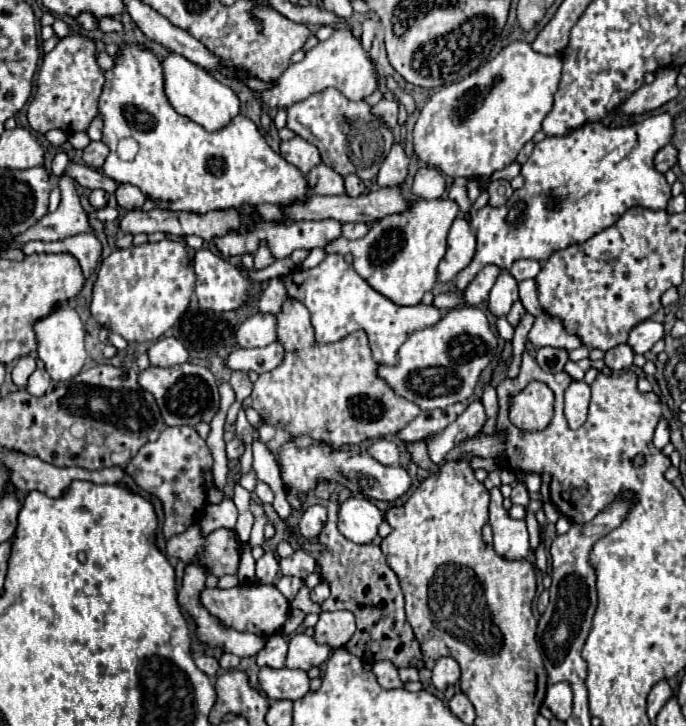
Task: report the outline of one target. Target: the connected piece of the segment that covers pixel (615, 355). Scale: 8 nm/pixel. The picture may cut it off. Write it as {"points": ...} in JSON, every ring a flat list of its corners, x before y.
{"points":[[617,345,605,353,603,361,611,371,623,371,633,365,633,351,627,345]]}

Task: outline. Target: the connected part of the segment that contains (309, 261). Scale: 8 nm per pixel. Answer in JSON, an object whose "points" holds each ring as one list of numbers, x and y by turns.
{"points":[[313,249,313,251,309,253,309,257,299,265,299,269,313,269,313,267,317,267,325,257,327,257,327,253,325,253,323,249]]}

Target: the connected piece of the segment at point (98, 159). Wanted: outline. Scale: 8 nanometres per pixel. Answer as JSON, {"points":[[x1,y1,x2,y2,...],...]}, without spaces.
{"points":[[93,141,93,143,89,143,89,145,85,147,85,151,83,151,83,161,85,161,85,165,99,169,99,167,105,163,107,155,109,155,109,147,107,147,103,141]]}

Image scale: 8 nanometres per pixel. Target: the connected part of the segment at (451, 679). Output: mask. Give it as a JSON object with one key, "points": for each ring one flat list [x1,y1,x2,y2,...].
{"points":[[441,657,433,669,433,685,437,691,445,691,447,685,455,685,459,681,459,665,451,657]]}

